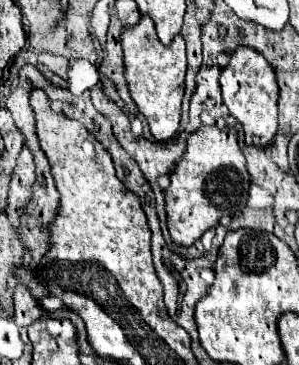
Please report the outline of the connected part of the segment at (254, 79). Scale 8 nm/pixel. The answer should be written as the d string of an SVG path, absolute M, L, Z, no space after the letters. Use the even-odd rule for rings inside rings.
M237 47L231 53L227 67L221 69L219 83L221 83L223 103L229 107L229 113L243 125L245 145L269 147L277 133L277 97L279 97L279 87L275 81L273 67L255 49Z

